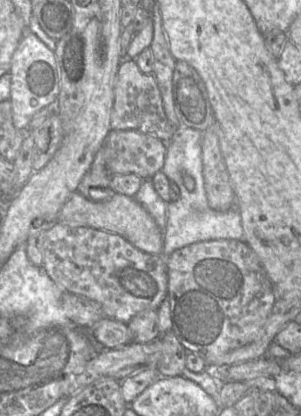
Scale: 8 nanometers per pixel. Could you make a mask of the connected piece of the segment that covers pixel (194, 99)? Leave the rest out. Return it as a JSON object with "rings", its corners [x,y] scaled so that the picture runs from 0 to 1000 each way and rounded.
{"rings":[[[585,147],[571,207],[581,269],[601,303],[681,315],[714,293],[681,202],[621,149]]]}

